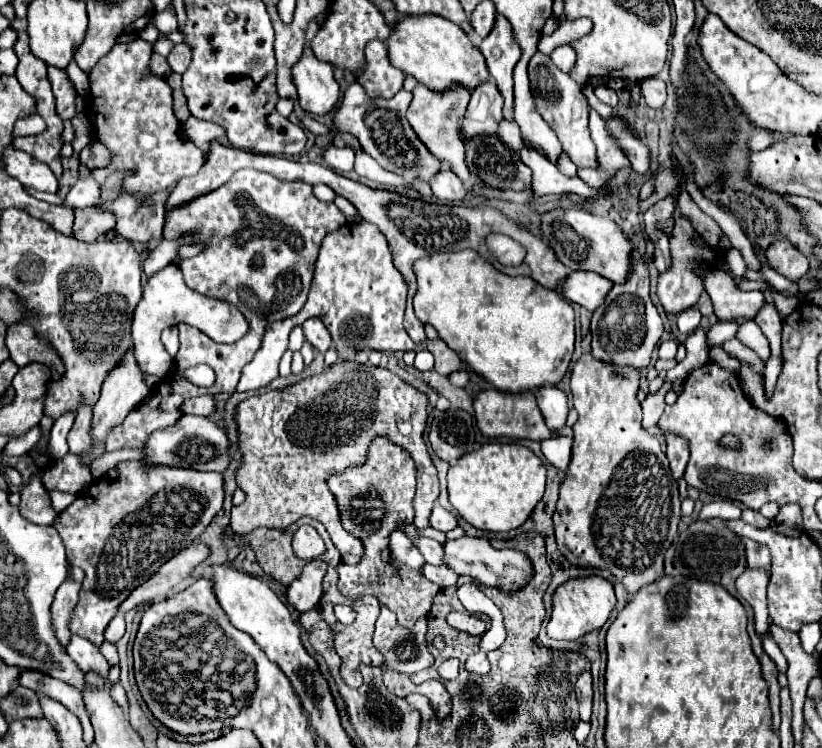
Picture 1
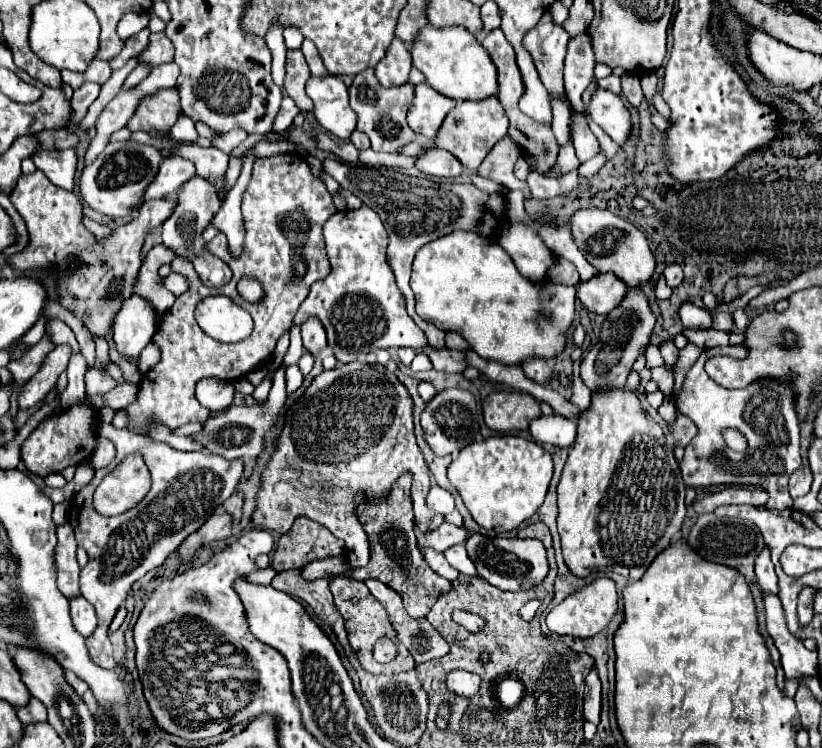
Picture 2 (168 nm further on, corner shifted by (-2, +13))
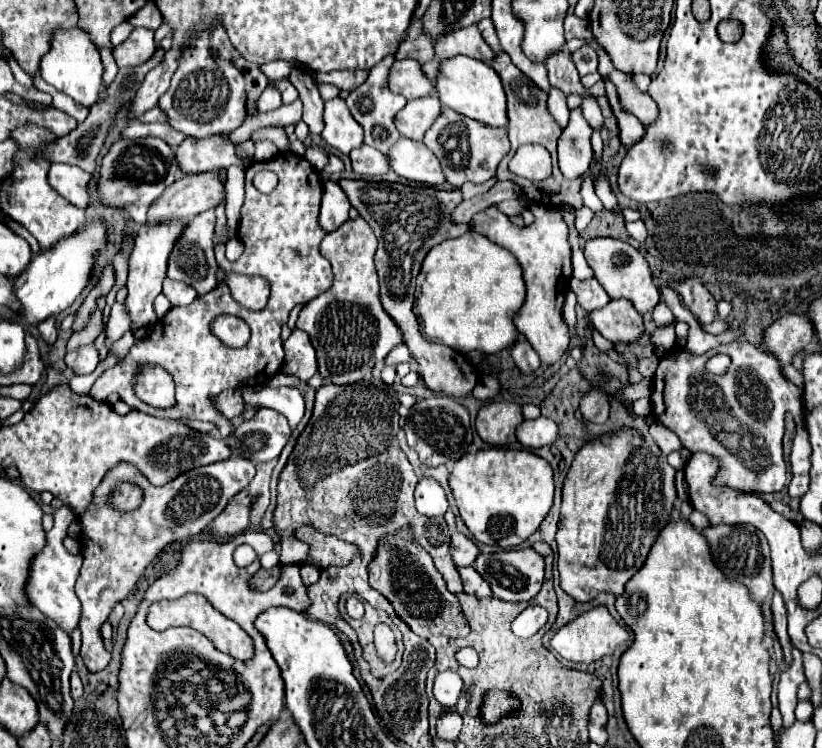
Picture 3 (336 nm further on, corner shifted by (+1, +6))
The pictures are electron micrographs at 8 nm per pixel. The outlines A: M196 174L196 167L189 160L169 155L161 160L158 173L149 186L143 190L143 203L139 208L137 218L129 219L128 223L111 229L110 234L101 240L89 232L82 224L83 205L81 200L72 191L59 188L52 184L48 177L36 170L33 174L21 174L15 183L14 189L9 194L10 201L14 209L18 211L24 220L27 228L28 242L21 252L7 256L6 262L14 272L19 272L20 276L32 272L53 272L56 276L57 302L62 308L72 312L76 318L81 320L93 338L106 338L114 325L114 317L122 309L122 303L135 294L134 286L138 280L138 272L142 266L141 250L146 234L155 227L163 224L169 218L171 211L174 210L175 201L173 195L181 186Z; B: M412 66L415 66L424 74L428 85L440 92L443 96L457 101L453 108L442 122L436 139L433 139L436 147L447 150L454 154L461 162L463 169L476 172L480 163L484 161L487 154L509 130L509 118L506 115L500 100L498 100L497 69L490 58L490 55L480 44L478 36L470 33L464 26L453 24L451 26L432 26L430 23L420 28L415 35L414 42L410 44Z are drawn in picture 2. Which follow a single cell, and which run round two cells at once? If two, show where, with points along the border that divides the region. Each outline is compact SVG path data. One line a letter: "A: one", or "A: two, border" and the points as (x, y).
A: two, border (172, 197), (157, 198), (143, 201)
B: two, border (496, 95), (490, 94), (476, 100), (462, 99), (457, 101)

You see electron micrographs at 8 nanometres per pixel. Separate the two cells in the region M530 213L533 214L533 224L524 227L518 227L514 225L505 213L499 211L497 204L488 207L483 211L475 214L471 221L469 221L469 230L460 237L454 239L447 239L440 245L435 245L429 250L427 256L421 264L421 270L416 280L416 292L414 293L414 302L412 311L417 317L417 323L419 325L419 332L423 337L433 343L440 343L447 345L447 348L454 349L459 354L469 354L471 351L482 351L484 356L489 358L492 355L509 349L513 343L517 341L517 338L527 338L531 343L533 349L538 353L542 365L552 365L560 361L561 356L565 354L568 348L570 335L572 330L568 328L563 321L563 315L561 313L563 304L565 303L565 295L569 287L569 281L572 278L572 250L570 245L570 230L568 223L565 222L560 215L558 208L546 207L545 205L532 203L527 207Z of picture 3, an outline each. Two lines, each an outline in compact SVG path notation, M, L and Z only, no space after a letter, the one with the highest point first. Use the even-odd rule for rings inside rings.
M532 203L527 207L530 213L533 214L533 224L524 227L514 225L505 213L499 211L497 204L488 207L483 211L475 214L468 226L477 233L482 233L490 241L494 241L500 247L507 249L515 260L518 261L522 270L522 276L525 283L526 296L524 297L523 305L514 317L515 328L520 333L521 337L527 338L533 349L538 353L542 365L552 365L560 361L561 356L565 354L568 348L570 335L572 330L568 328L563 321L561 313L563 304L565 303L565 295L569 287L569 281L572 278L572 250L570 245L570 230L568 223L565 222L560 215L558 208L546 207L545 205Z
M469 228L460 237L447 239L429 250L417 276L412 311L417 317L419 332L427 340L447 345L447 348L454 349L459 354L482 351L489 358L512 347L520 337L514 317L523 305L525 296L522 270L513 254L482 233Z

